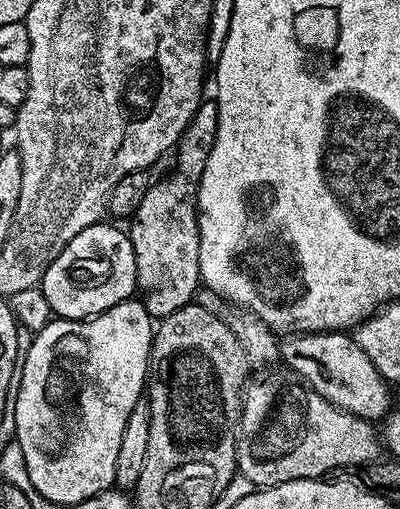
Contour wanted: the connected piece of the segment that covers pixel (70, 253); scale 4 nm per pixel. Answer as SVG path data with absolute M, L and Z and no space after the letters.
M100 223L85 227L63 248L61 255L49 263L41 288L52 314L65 321L83 321L109 311L122 301L132 300L136 292L133 243L126 232L115 225Z

